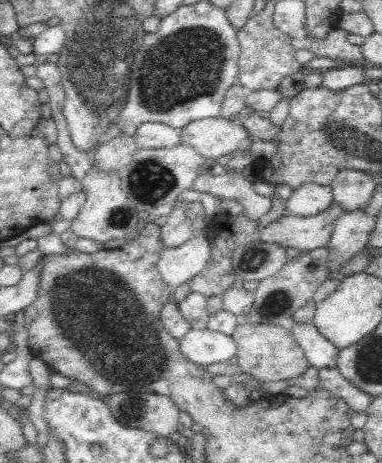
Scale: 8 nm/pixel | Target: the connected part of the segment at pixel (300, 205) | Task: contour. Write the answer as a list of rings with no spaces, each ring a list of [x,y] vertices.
[[[302,184],[294,189],[292,196],[286,200],[286,214],[292,216],[314,216],[324,212],[333,203],[331,186],[320,184]]]

